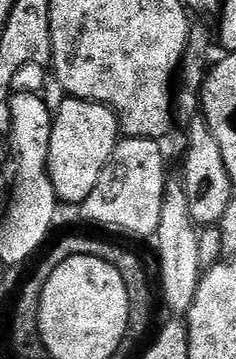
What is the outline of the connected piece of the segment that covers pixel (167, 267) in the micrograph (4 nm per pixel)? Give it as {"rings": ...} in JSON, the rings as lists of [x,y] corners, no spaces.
{"rings":[[[169,180],[164,186],[162,219],[154,238],[160,244],[160,285],[164,288],[164,301],[169,314],[187,315],[194,304],[194,295],[200,286],[202,270],[198,259],[197,225],[190,219],[190,207],[186,207],[186,191],[179,180]]]}

